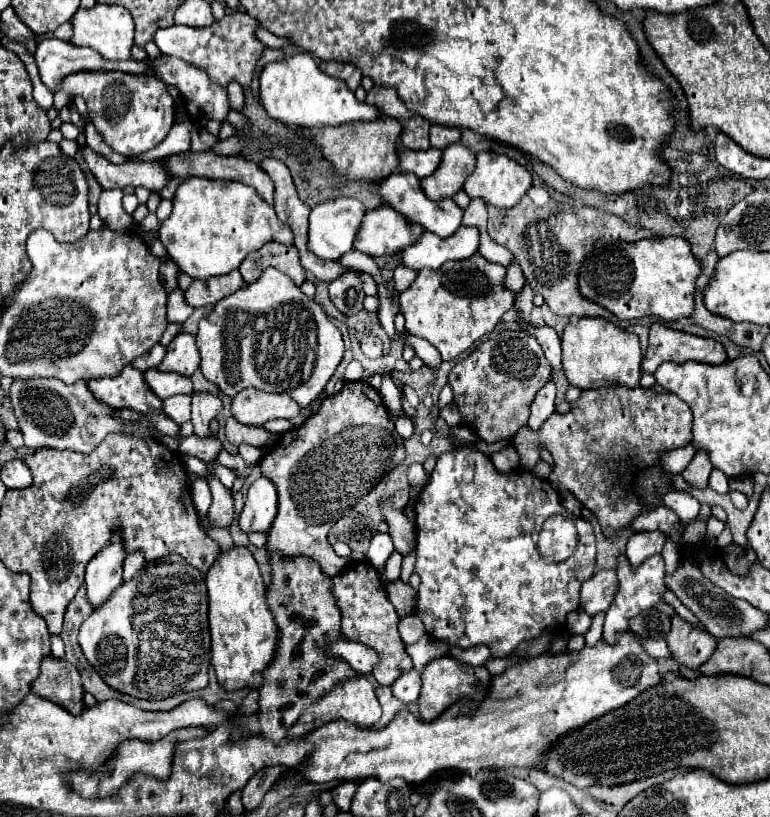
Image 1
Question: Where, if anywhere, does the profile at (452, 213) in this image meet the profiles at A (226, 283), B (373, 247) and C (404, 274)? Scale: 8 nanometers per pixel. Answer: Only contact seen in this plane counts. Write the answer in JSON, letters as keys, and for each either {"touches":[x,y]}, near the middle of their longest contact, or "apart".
{"A":"apart","B":{"touches":[403,216]},"C":"apart"}

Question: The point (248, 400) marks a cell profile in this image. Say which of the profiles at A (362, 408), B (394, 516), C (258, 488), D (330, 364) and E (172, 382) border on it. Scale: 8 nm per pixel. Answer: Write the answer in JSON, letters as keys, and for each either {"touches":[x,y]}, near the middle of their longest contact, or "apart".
{"A":{"touches":[300,425]},"B":"apart","C":"apart","D":{"touches":[270,392]},"E":"apart"}

